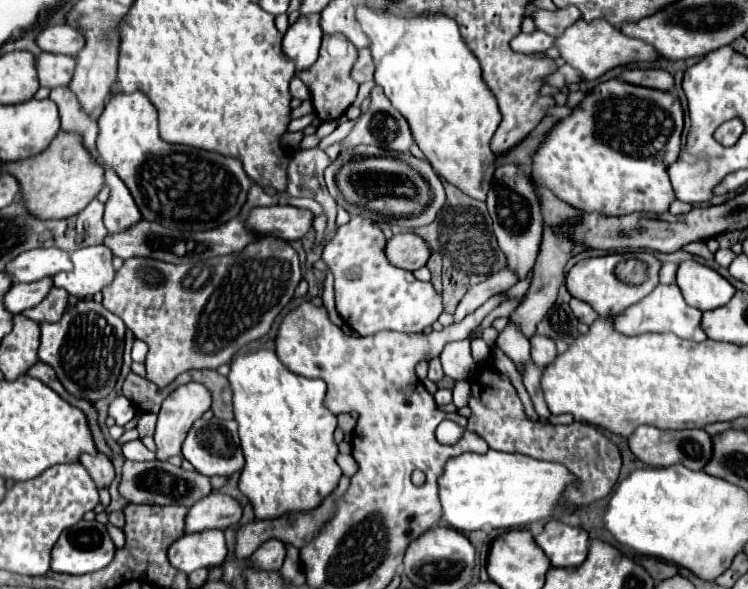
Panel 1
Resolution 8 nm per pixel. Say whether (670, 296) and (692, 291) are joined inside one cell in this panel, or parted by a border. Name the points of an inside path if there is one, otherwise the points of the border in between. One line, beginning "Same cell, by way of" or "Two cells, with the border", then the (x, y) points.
Two cells, with the border (675, 283), (677, 283), (681, 294), (683, 294), (685, 302), (689, 306), (693, 306), (693, 308), (702, 310), (702, 312)

